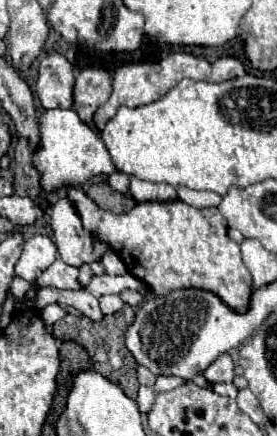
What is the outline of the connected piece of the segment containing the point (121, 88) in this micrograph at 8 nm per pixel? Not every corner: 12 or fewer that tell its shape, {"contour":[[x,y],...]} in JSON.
{"contour":[[187,52],[125,64],[95,112],[101,130],[119,106],[159,100],[183,78],[209,80],[211,64]]}

